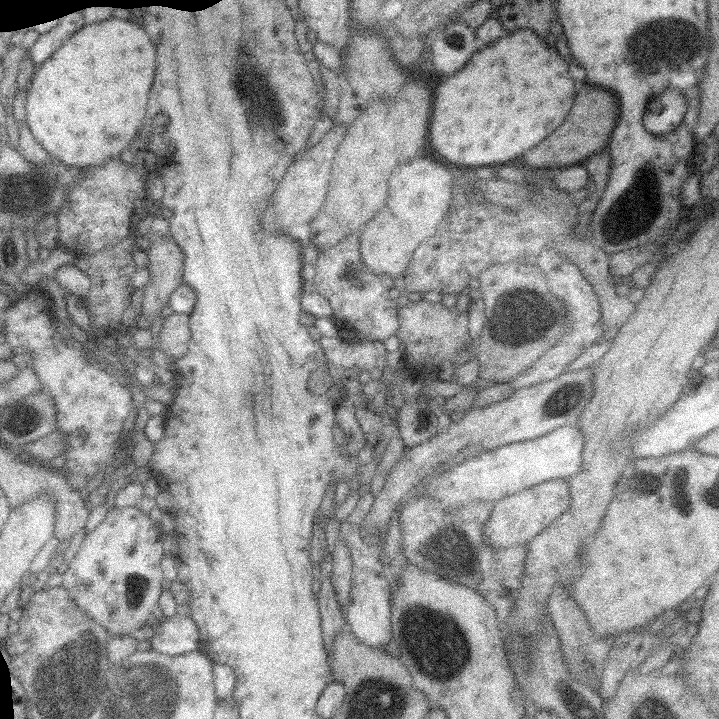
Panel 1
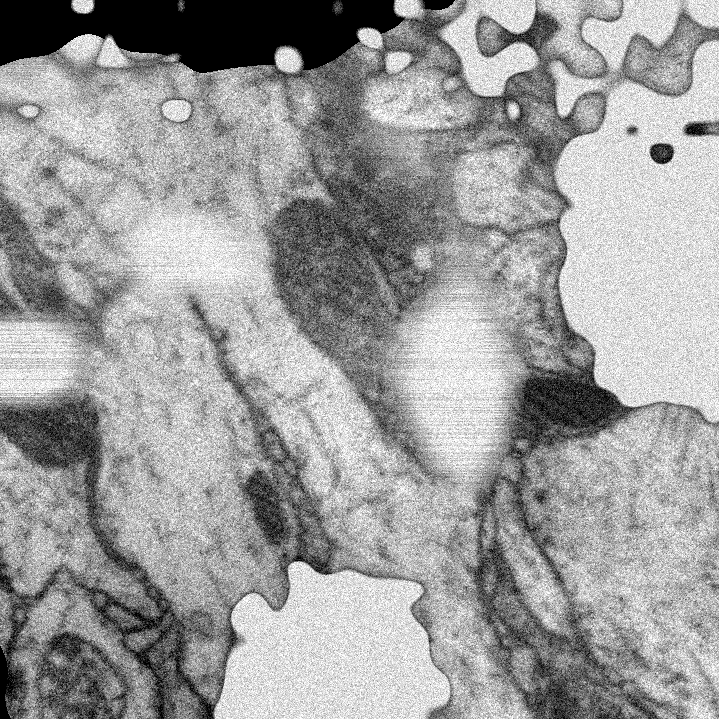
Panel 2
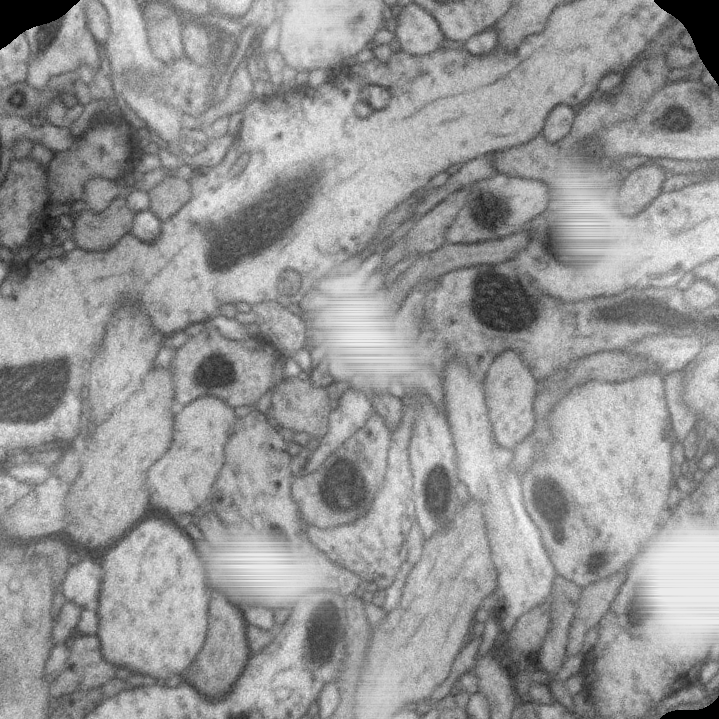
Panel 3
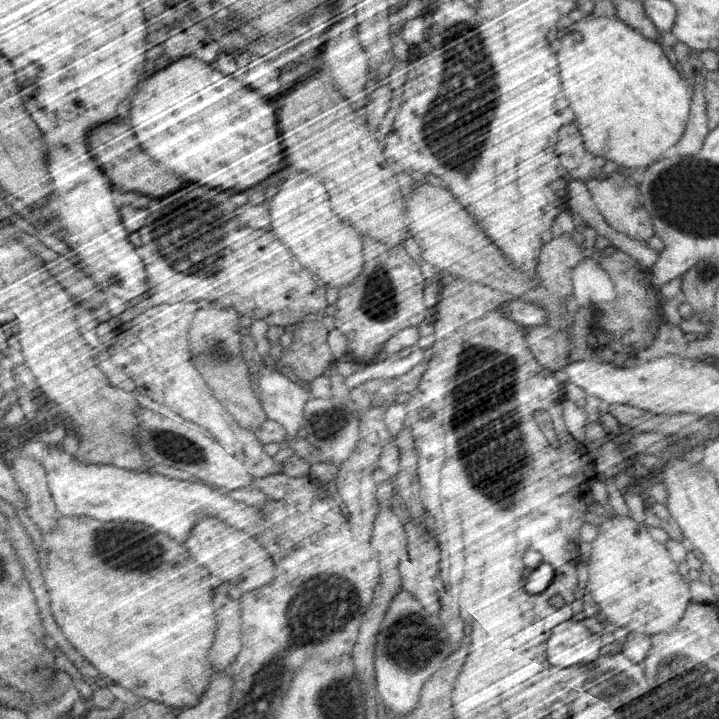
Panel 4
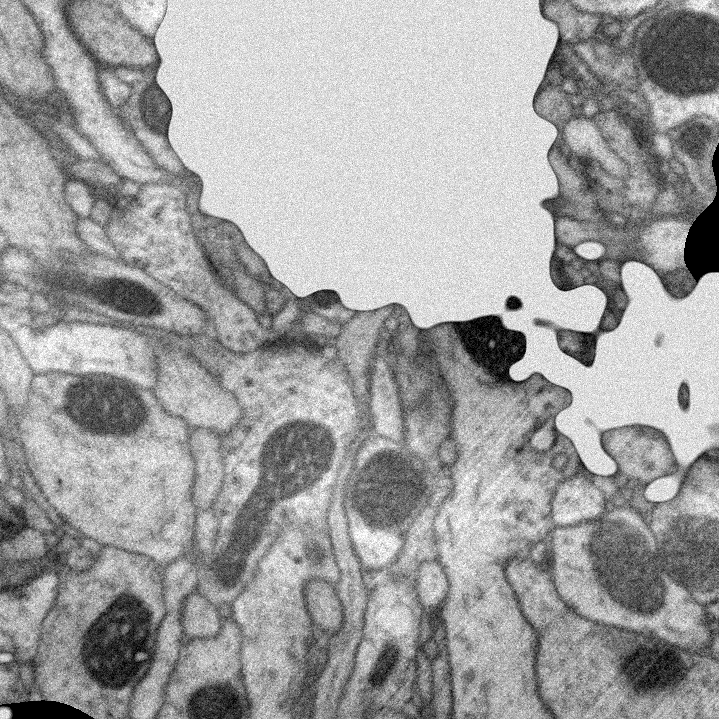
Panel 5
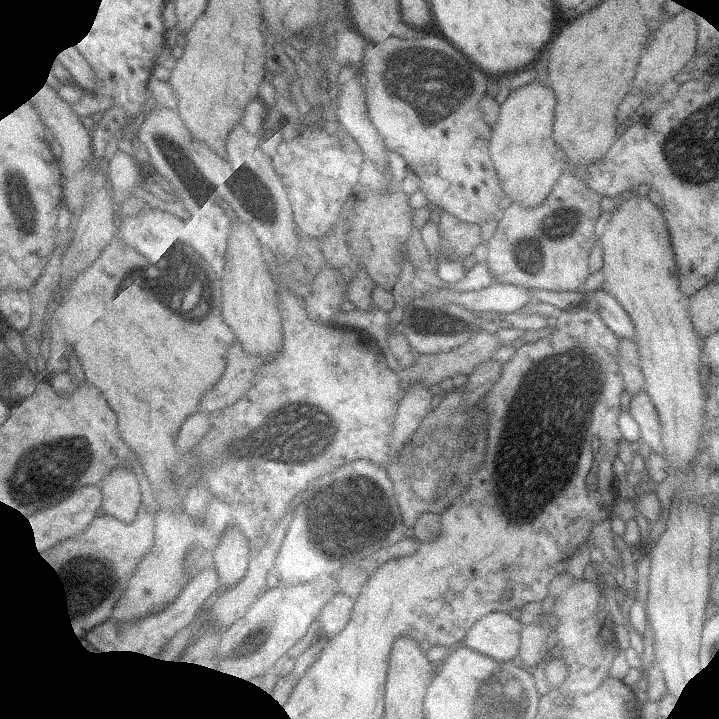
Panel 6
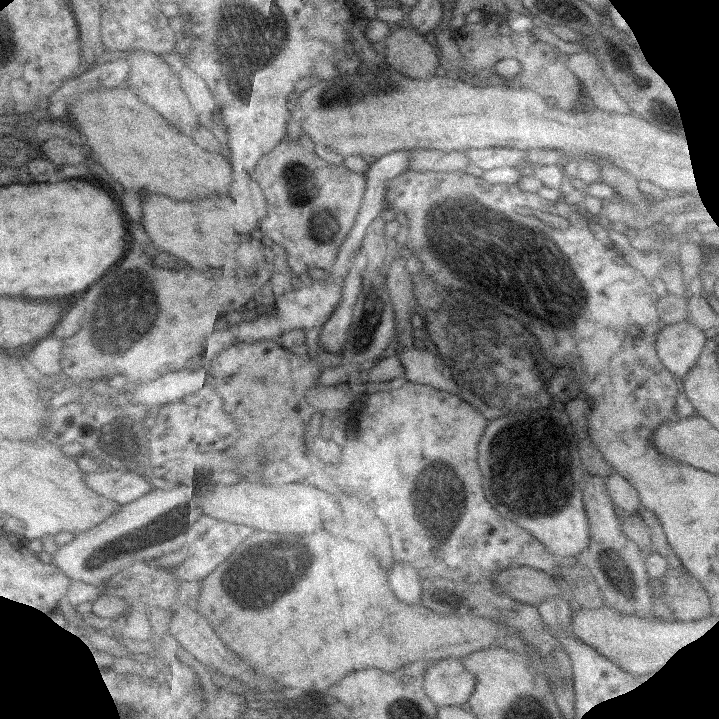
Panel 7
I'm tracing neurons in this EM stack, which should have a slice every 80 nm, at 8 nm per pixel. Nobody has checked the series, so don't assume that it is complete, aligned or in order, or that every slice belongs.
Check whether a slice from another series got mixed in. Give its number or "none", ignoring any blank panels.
2

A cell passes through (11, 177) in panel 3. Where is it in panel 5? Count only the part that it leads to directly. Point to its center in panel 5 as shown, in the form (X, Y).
(611, 66)

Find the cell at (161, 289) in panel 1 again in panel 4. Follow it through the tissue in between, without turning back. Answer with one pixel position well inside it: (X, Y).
(558, 258)

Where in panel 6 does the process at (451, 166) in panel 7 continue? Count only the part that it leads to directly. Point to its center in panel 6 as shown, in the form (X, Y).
(633, 381)

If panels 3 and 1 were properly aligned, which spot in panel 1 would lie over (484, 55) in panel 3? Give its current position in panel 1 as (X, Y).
(235, 674)

